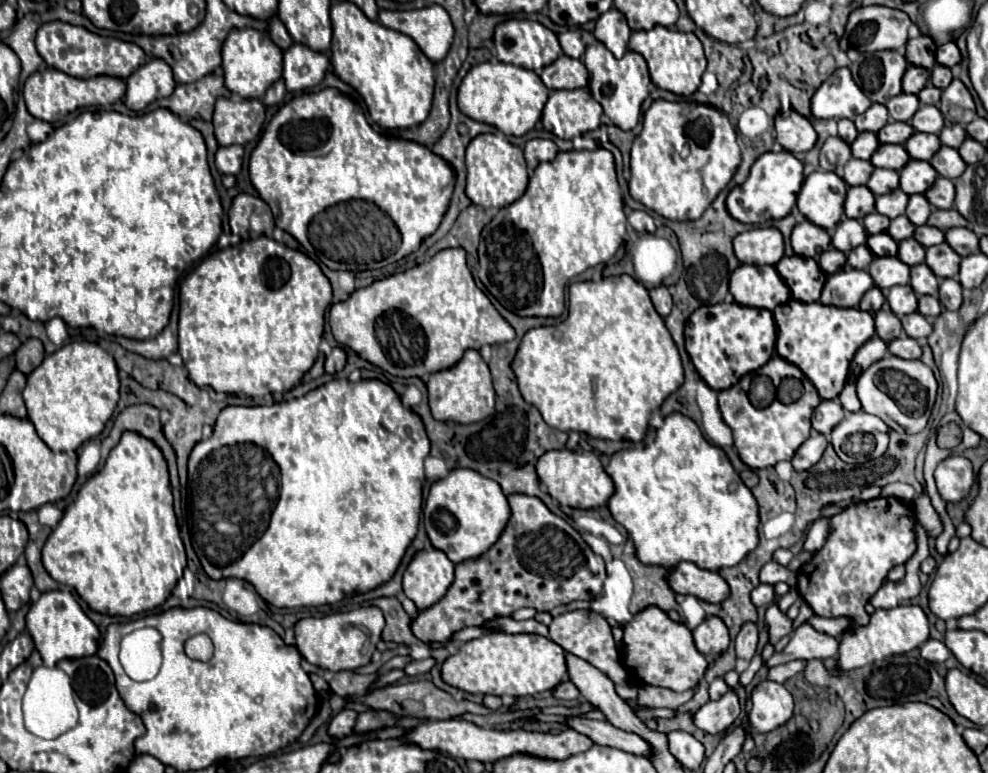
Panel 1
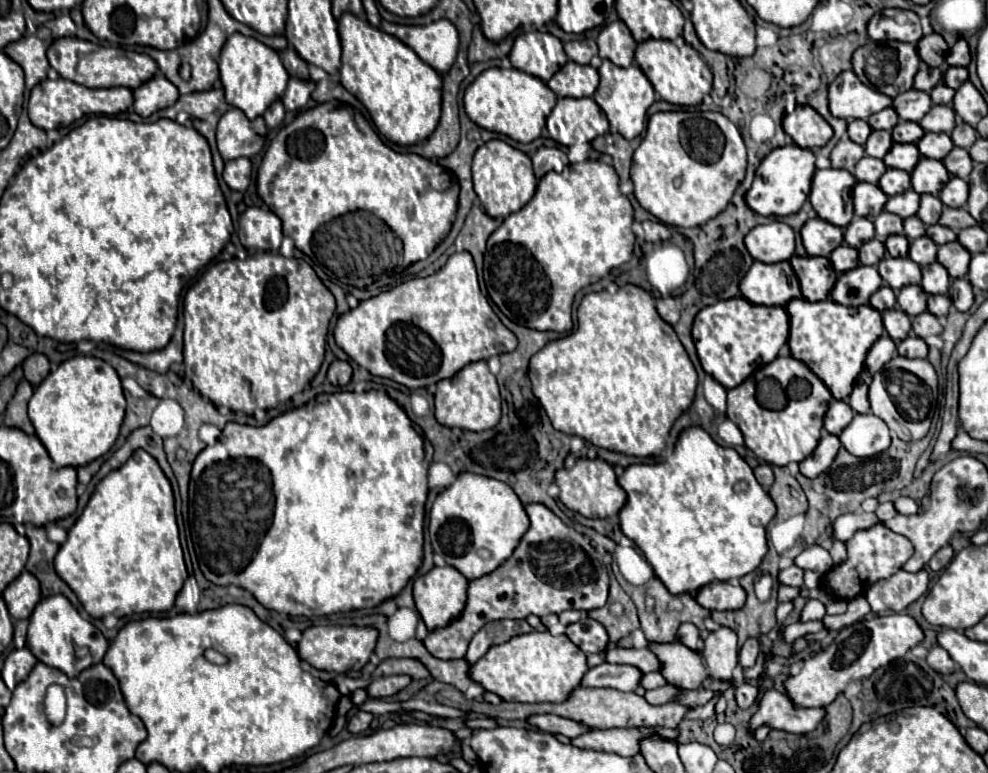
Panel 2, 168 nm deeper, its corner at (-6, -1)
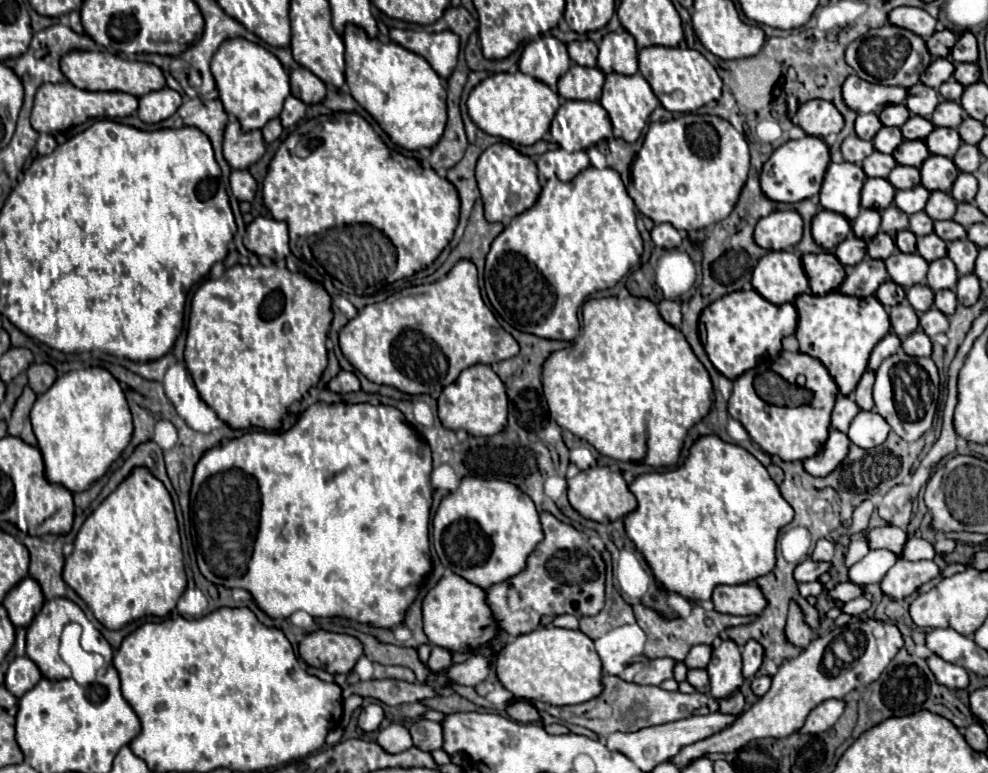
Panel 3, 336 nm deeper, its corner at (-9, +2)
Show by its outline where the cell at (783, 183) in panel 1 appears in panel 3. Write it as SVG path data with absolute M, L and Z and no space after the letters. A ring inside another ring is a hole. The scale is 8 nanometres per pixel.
M804 136L800 140L788 140L780 148L776 148L774 154L764 162L760 172L760 188L766 194L766 198L774 202L784 202L784 204L802 202L820 192L828 162L830 162L830 152L820 138Z

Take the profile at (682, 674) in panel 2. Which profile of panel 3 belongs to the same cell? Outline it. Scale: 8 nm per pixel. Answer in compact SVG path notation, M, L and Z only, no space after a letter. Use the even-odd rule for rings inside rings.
M690 668L690 670L688 670L688 682L690 682L696 690L706 688L706 686L708 686L708 674L706 674L706 670Z

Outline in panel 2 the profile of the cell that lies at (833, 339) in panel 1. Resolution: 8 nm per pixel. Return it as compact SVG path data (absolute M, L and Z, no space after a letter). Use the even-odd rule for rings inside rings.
M791 299L787 303L787 313L789 313L789 347L791 347L791 355L799 361L803 361L833 393L835 399L847 401L851 389L853 389L853 381L857 379L857 375L863 369L863 361L867 351L871 349L871 345L883 335L883 323L881 323L881 313L869 305L861 305L861 307L845 307L839 305L831 299L827 301L817 301L811 303L807 299Z

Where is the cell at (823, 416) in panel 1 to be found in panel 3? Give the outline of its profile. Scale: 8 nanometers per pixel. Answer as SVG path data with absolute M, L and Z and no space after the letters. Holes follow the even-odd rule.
M838 396L836 406L832 410L832 426L840 432L848 432L848 426L852 422L852 418L860 412L858 404L850 398L850 396Z

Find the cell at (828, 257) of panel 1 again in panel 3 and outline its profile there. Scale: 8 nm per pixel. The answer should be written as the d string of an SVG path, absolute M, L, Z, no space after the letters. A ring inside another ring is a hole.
M846 238L838 248L836 248L836 258L844 264L844 266L856 266L864 254L866 254L866 242L860 238Z

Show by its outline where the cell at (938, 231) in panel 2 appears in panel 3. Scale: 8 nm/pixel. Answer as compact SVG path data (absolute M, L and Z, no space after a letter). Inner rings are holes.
M944 220L944 222L934 222L934 232L946 240L946 242L952 242L952 240L960 240L960 238L966 238L966 230L964 226L956 224L954 220Z

